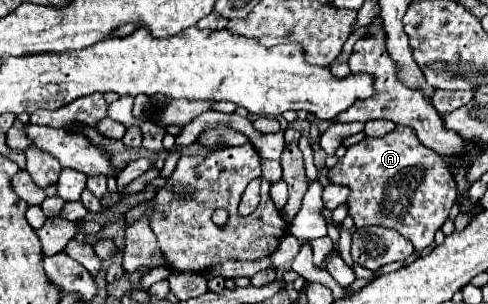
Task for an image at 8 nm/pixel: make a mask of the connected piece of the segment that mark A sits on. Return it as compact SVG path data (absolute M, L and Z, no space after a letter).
M400 125L386 137L366 137L348 147L346 155L328 169L328 181L350 189L346 205L356 227L382 225L396 229L412 241L416 251L434 241L456 199L456 183L450 167L444 167L444 161L432 155L410 127Z

